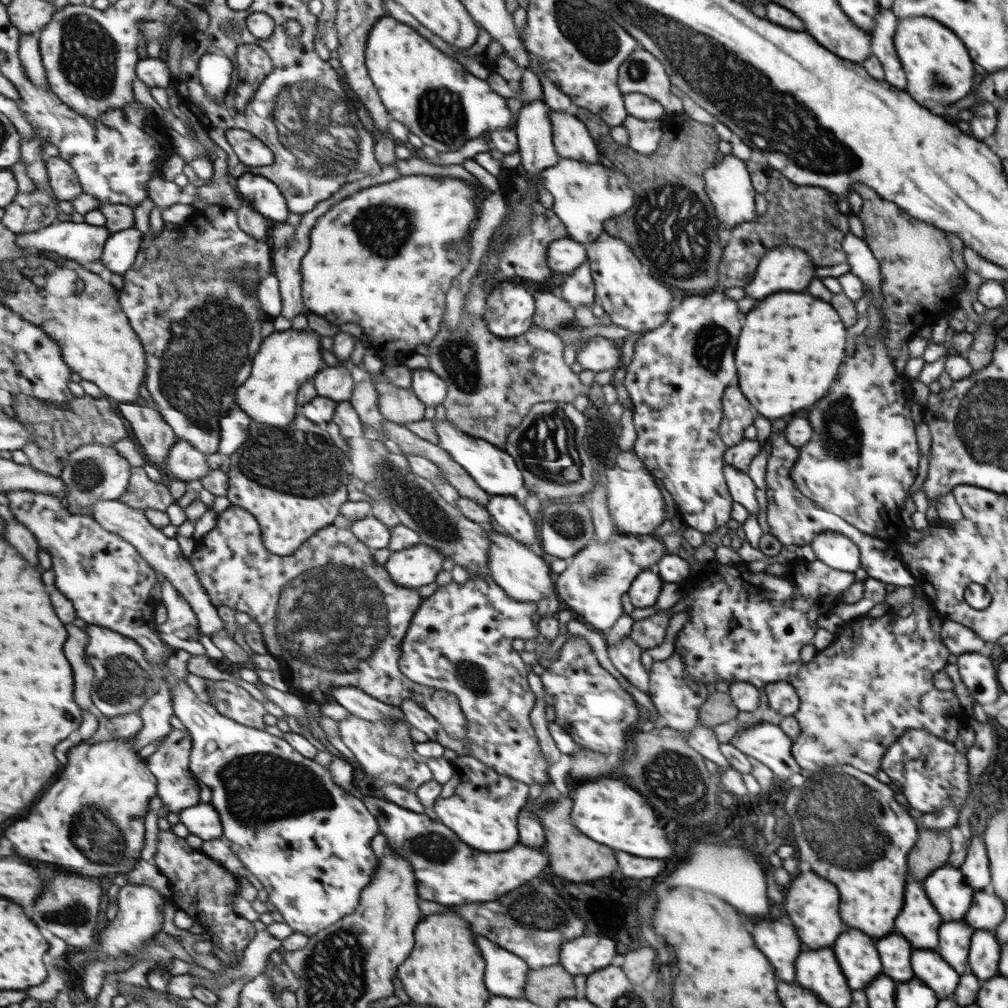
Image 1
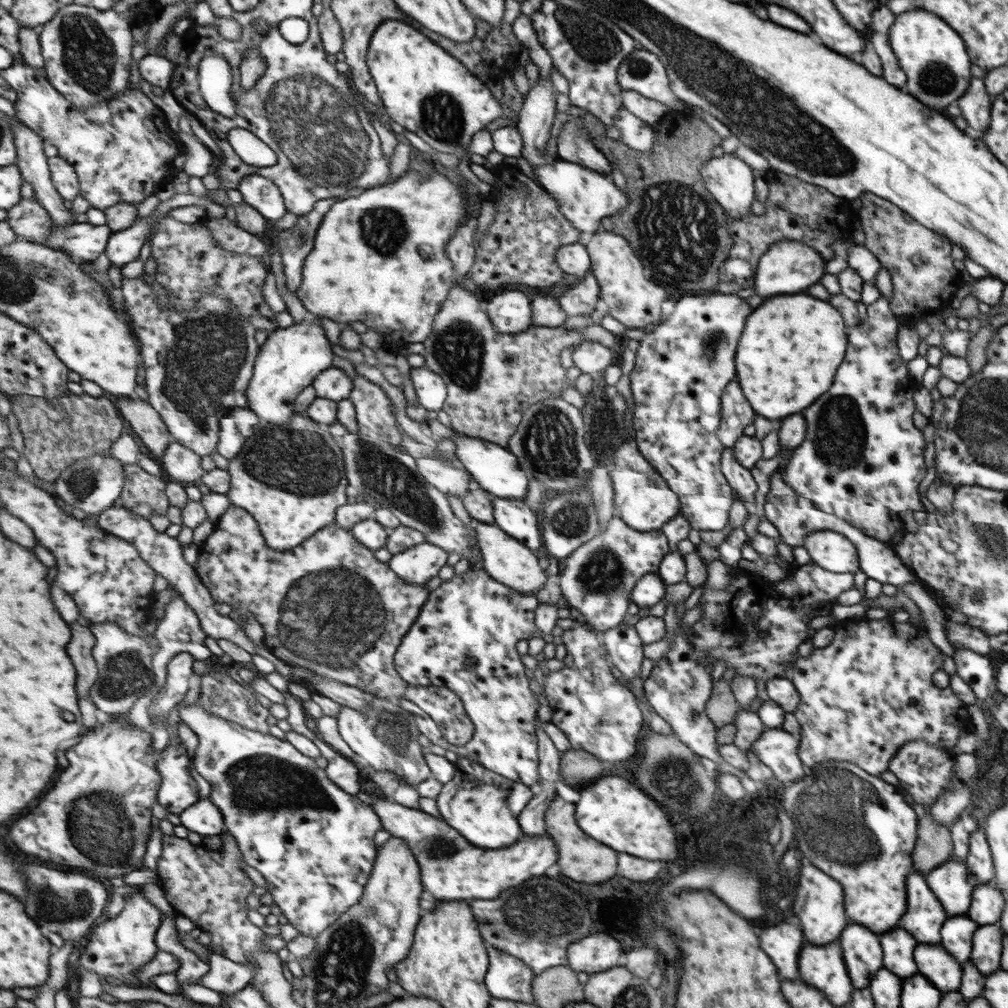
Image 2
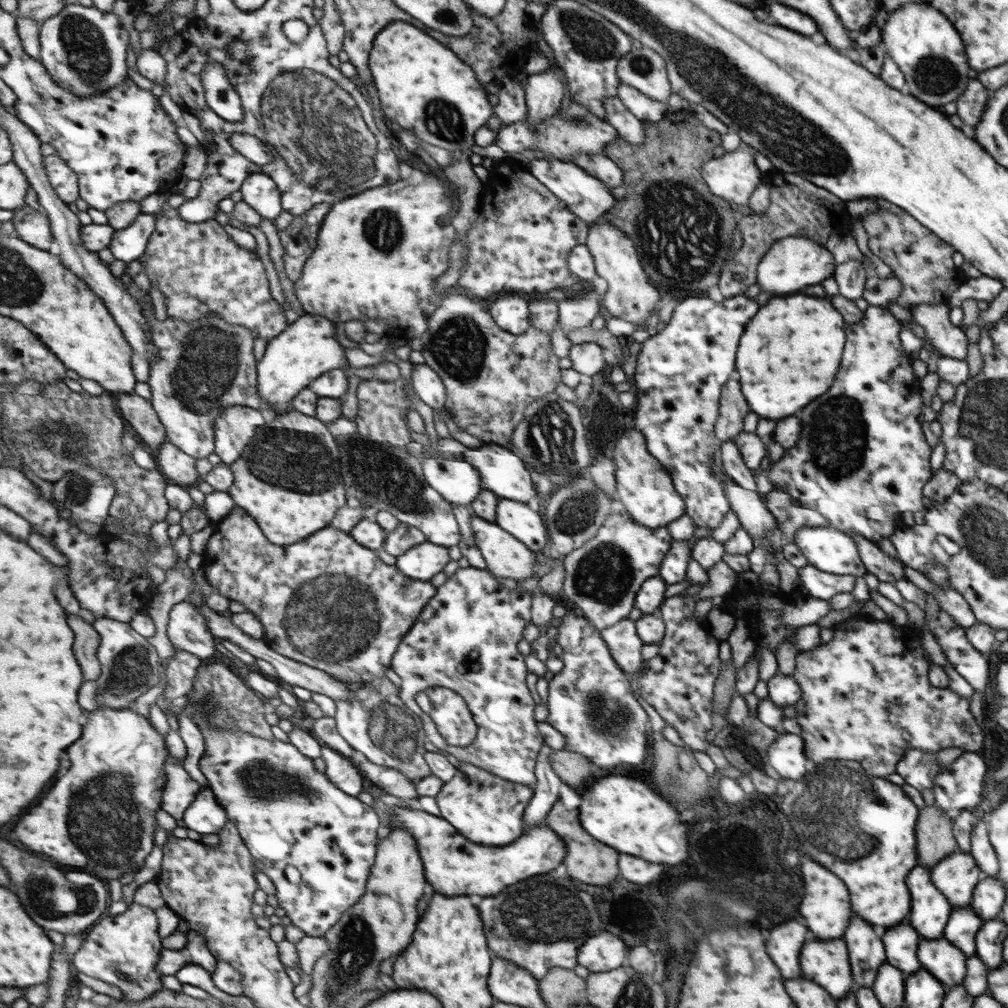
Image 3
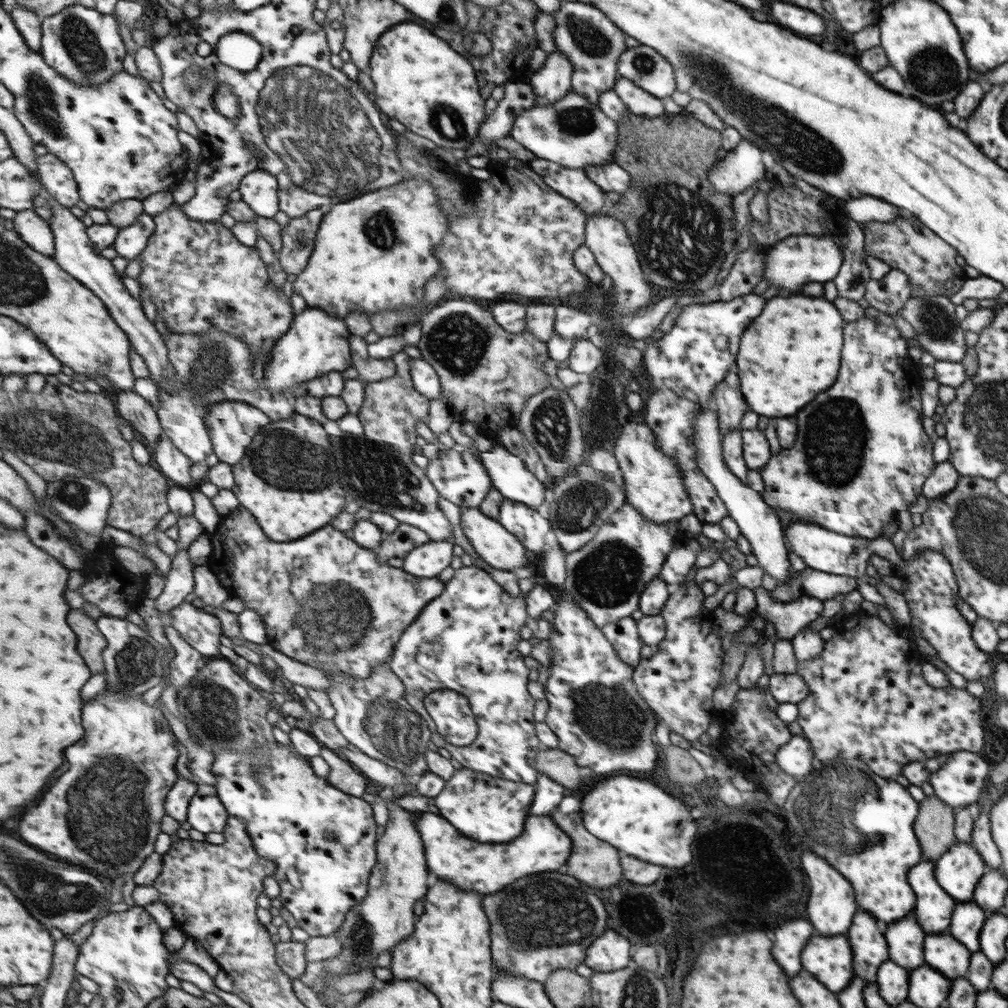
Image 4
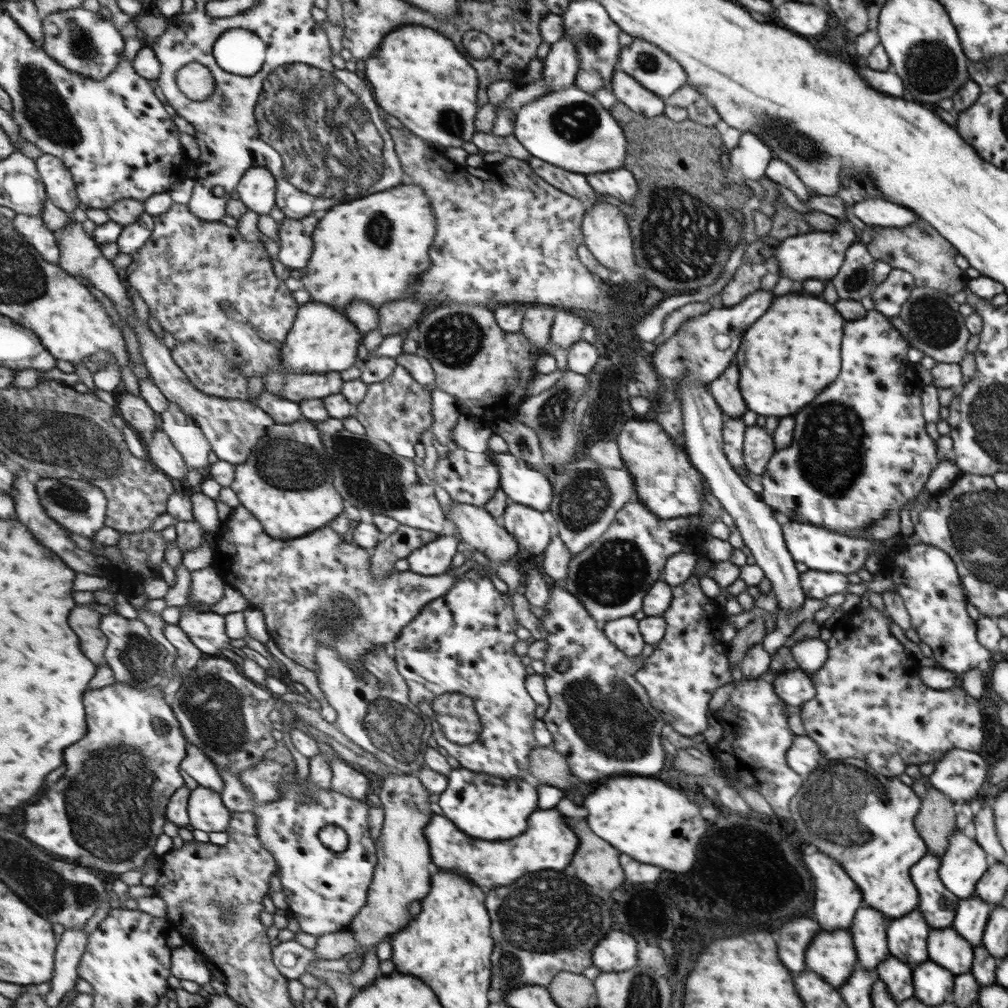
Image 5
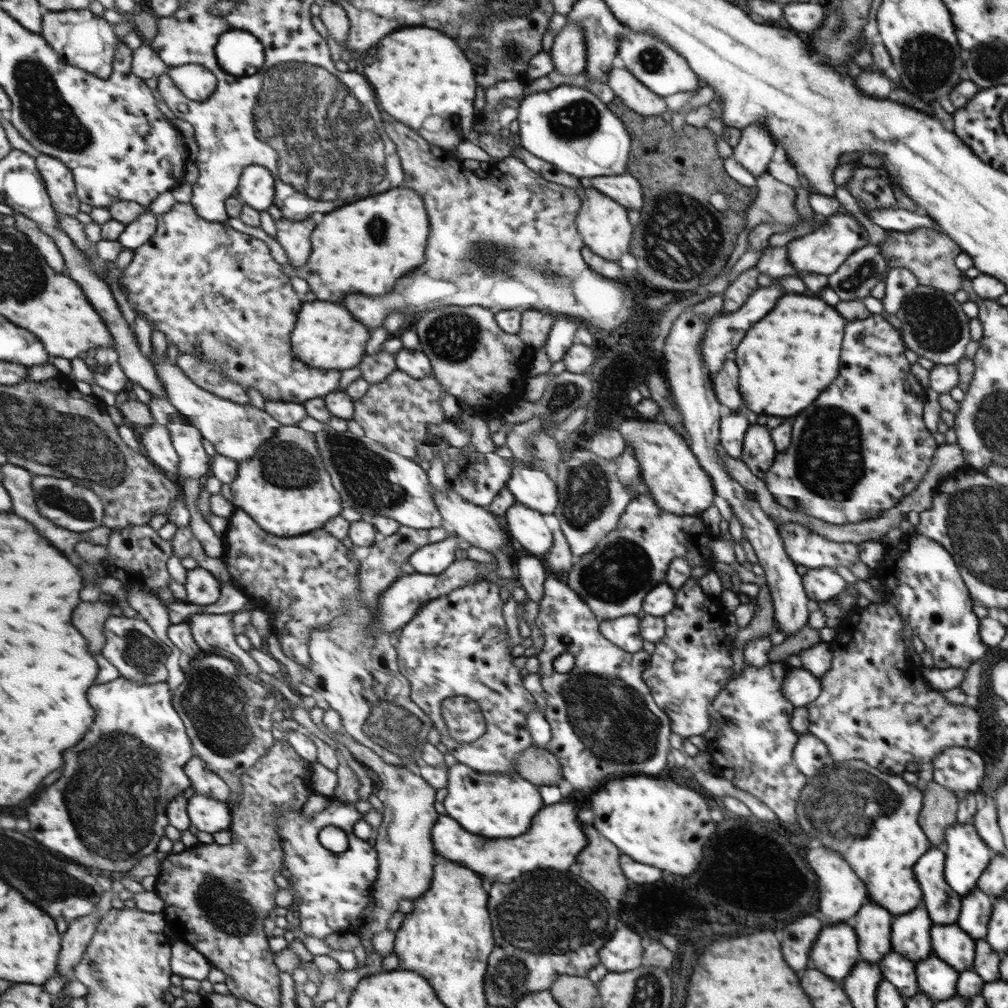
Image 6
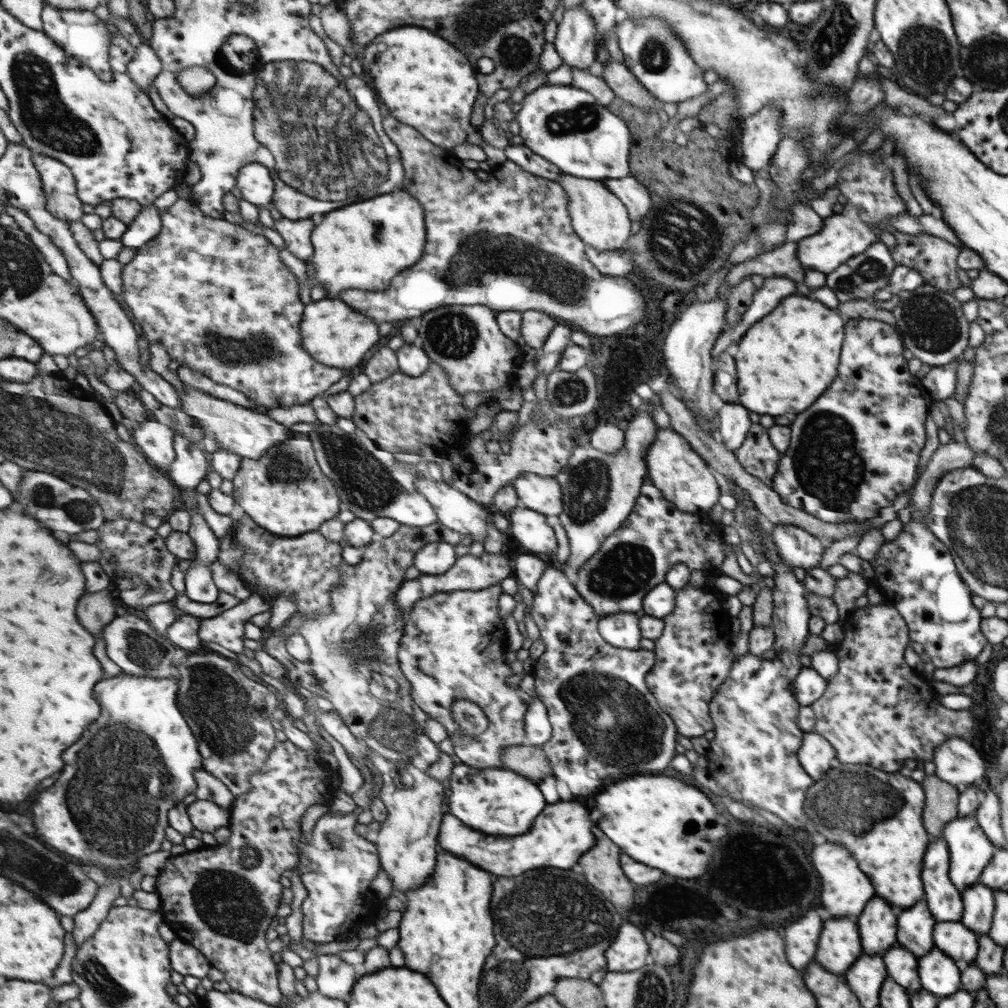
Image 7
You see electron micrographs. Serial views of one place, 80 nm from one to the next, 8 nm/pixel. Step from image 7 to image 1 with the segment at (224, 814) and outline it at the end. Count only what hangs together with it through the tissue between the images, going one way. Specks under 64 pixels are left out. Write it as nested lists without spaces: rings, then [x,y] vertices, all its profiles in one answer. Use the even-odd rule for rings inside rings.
[[[211,802],[187,808],[179,813],[178,817],[190,834],[199,837],[202,841],[223,838],[224,828],[220,815]]]

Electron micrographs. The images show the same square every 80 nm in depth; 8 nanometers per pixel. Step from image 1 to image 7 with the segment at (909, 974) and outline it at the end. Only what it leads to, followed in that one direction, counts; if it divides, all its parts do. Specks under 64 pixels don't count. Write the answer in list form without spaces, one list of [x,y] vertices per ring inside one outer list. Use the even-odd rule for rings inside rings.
[[[921,898],[911,908],[901,912],[897,927],[897,945],[905,947],[916,958],[927,955],[935,946],[932,940],[935,924],[936,919],[929,912],[926,900]]]

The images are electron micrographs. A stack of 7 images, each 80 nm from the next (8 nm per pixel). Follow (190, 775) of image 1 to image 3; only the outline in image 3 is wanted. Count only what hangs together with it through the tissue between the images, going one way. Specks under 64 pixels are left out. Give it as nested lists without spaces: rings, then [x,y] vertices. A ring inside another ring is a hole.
[[[169,757],[165,770],[168,773],[168,785],[164,790],[161,808],[174,819],[182,820],[202,790],[178,759]]]

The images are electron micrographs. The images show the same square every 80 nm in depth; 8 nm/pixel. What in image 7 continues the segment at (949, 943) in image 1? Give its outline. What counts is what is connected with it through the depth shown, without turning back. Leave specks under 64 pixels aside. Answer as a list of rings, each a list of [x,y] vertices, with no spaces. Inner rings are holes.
[[[977,882],[964,888],[962,893],[964,910],[958,921],[978,936],[987,935],[994,911],[994,891]]]

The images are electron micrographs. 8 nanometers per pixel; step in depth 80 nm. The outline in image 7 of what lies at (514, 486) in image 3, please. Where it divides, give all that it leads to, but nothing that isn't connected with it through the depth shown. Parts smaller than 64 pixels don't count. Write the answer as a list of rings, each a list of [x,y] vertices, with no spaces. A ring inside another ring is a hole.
[[[524,472],[514,481],[521,505],[545,516],[558,516],[563,510],[563,493],[553,477]]]

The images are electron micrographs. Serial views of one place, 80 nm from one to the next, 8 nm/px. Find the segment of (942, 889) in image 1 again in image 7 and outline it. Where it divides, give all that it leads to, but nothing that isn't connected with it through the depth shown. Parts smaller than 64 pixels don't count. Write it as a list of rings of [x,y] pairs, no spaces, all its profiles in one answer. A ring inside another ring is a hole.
[[[959,816],[947,824],[943,839],[949,851],[950,881],[962,893],[964,888],[979,882],[989,858],[993,843],[977,825],[975,817]]]

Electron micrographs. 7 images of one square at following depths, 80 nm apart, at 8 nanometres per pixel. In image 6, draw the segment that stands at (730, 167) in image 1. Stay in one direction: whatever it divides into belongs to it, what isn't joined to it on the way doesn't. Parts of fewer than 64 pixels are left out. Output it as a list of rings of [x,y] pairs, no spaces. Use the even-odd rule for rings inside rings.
[[[761,122],[740,128],[738,143],[732,148],[732,158],[753,177],[767,170],[774,149],[774,138]]]

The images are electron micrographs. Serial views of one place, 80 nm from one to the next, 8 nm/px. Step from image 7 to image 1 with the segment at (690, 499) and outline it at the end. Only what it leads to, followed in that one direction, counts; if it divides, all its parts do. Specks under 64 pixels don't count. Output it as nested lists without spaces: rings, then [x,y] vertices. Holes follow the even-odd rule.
[[[631,449],[616,453],[614,467],[602,471],[606,483],[606,507],[612,518],[612,523],[617,530],[623,530],[632,535],[652,534],[661,522],[665,514],[663,498],[659,488],[655,486],[650,472],[641,464],[641,460]]]

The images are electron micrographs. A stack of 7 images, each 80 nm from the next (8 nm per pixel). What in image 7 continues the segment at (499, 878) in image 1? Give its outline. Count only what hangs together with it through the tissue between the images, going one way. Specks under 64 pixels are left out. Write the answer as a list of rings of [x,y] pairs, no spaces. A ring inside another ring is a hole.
[[[573,802],[549,804],[549,808],[545,808],[545,812],[537,818],[533,832],[527,832],[525,836],[487,836],[473,830],[471,826],[463,828],[463,822],[448,813],[441,824],[440,848],[465,860],[471,860],[479,868],[483,866],[487,872],[493,872],[497,876],[521,876],[523,872],[541,866],[567,870],[577,862],[583,852],[587,852],[595,844],[591,826],[593,822],[587,818],[587,810]]]

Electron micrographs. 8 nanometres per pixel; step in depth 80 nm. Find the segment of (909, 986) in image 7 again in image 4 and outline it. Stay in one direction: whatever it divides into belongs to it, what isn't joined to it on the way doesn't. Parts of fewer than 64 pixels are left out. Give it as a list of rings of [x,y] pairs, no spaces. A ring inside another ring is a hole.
[[[886,960],[877,967],[876,983],[879,996],[890,1006],[906,1000],[908,995],[908,971],[893,961]]]

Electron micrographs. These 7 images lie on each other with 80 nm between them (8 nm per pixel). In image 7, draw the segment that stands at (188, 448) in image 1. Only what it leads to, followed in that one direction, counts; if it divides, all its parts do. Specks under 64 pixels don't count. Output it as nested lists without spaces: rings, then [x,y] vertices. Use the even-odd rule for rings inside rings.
[[[142,422],[134,430],[134,442],[153,465],[165,471],[177,458],[174,435],[174,430],[165,424]]]

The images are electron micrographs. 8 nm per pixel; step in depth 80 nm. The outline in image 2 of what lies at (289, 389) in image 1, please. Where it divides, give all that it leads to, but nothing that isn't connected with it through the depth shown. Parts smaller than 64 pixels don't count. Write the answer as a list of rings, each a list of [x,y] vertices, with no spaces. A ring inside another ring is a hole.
[[[316,317],[303,320],[301,324],[295,322],[289,328],[278,329],[269,334],[260,349],[251,385],[245,393],[250,400],[247,408],[253,409],[261,420],[273,424],[287,425],[296,422],[293,416],[297,412],[297,398],[305,388],[315,383],[318,375],[333,367],[333,362],[335,354],[331,342],[321,321]]]

